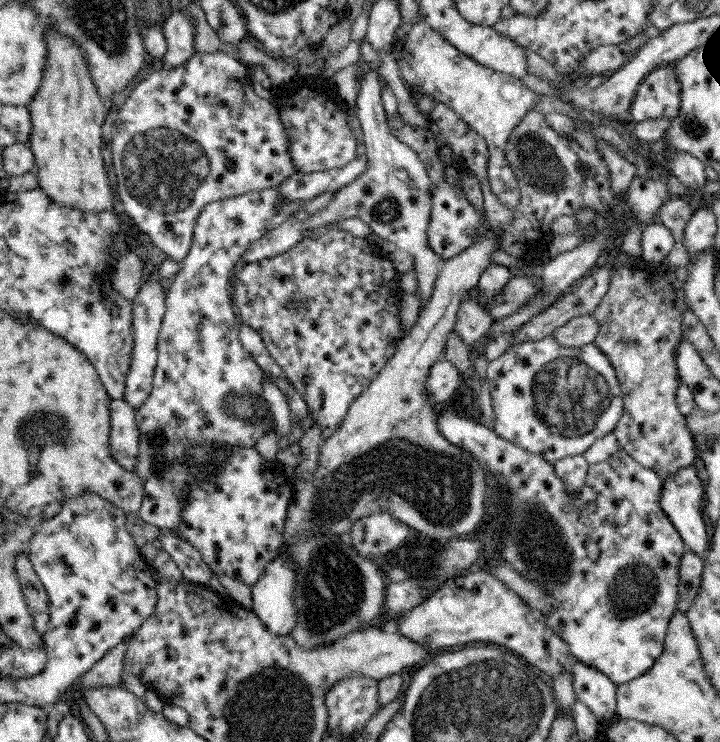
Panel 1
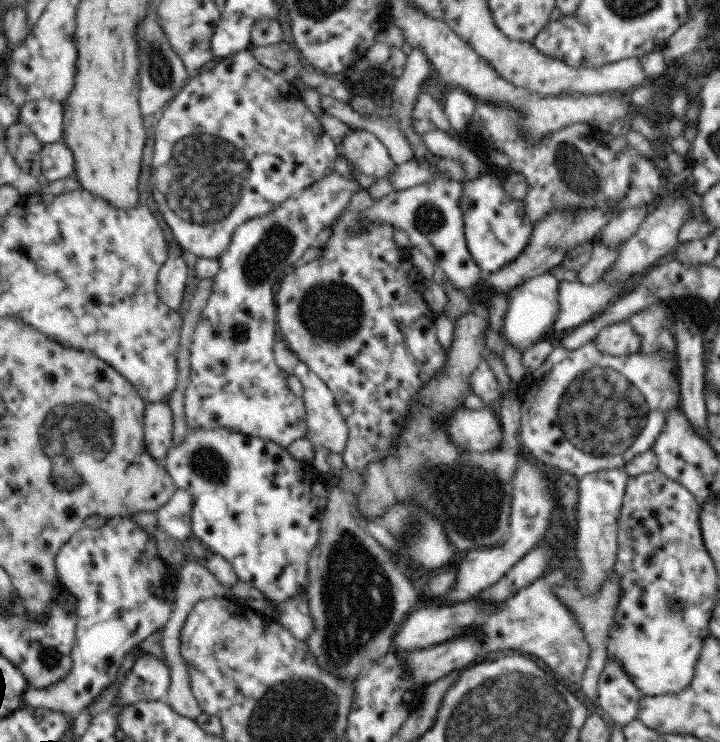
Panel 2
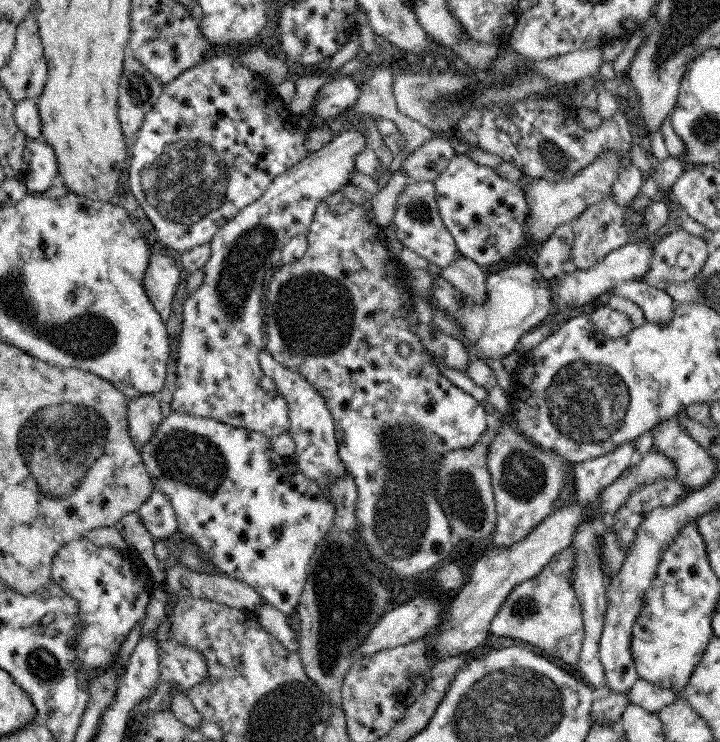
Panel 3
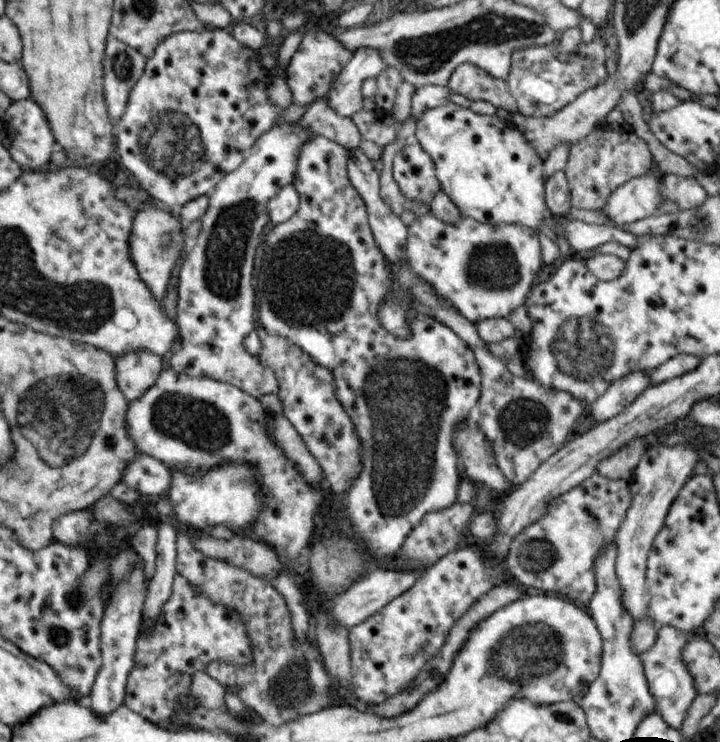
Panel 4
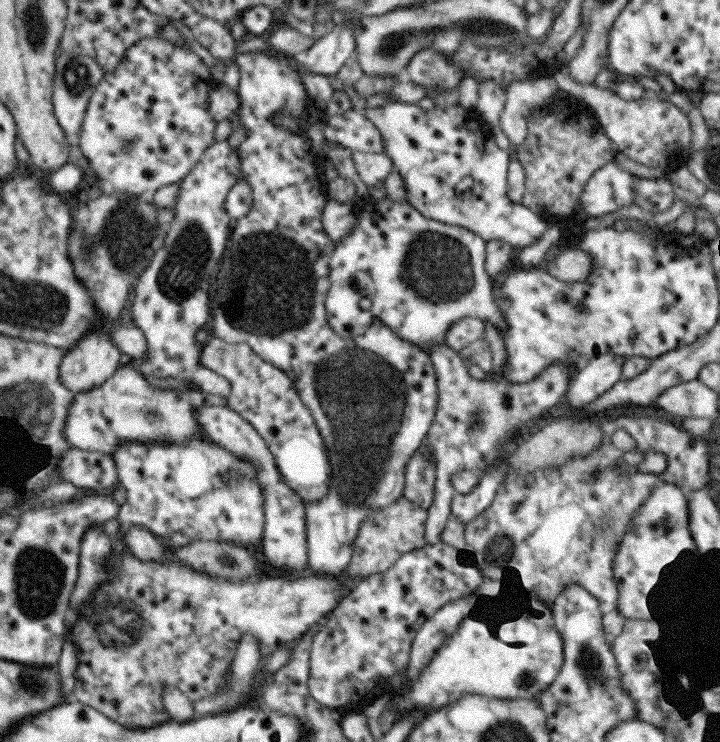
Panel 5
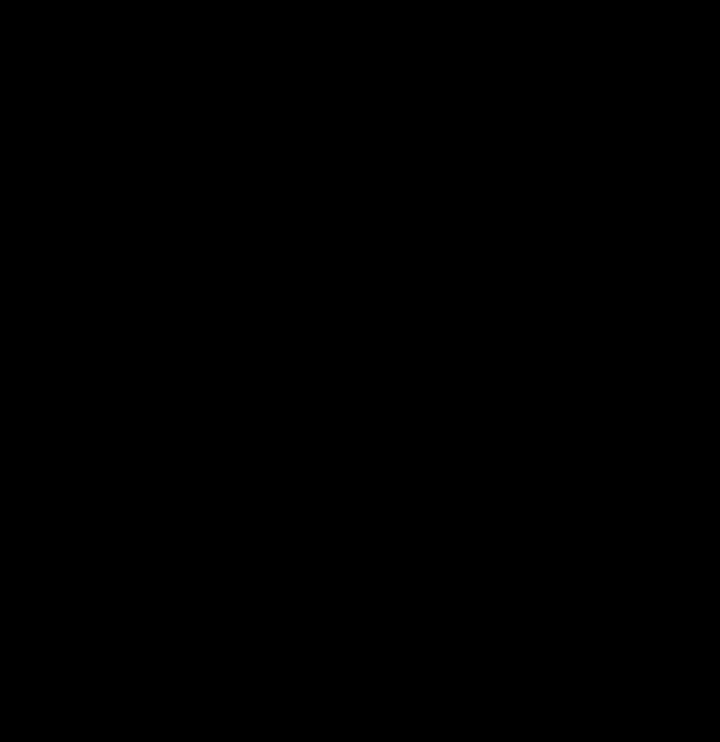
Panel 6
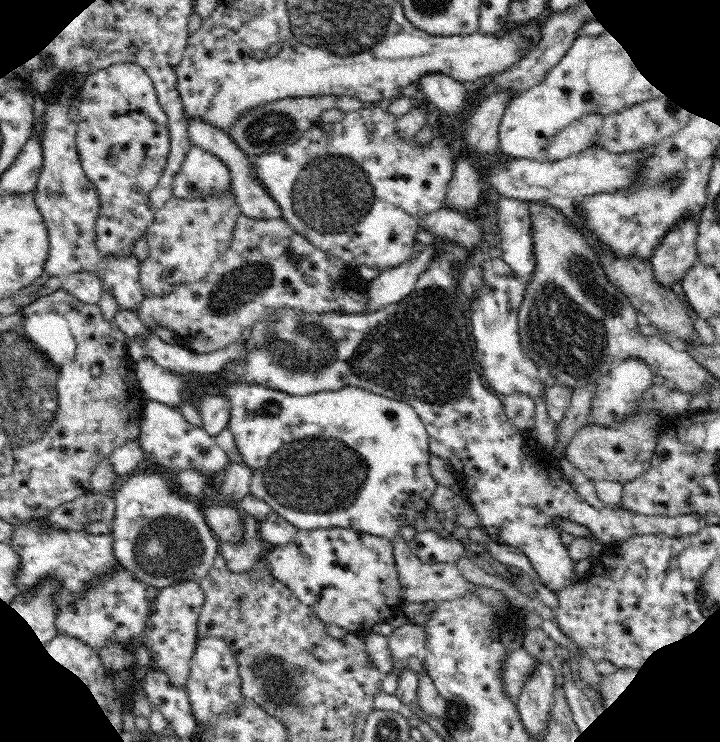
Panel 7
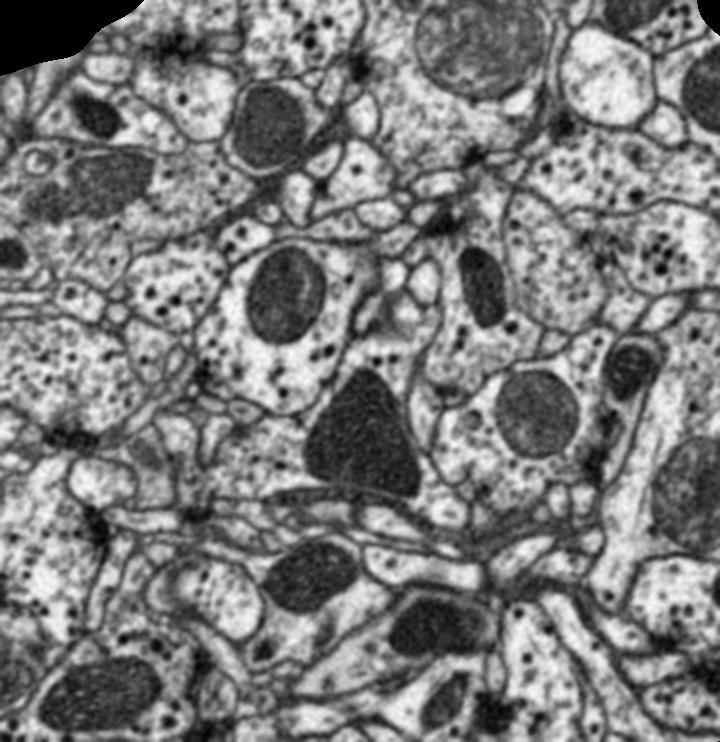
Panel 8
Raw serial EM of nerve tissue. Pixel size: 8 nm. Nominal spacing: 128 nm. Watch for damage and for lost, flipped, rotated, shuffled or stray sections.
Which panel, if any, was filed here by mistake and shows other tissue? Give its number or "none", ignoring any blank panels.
none

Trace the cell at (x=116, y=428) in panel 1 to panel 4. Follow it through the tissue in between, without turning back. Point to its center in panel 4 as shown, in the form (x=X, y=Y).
(x=139, y=373)

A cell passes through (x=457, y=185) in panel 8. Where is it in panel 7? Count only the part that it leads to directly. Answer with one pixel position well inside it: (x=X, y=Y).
(x=158, y=385)

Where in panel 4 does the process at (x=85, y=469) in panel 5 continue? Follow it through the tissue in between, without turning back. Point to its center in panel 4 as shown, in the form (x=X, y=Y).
(x=149, y=475)

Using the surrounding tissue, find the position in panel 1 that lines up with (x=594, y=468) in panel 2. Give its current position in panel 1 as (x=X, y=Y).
(x=560, y=454)

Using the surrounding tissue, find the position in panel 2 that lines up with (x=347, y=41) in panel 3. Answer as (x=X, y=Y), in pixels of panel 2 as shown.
(x=369, y=45)

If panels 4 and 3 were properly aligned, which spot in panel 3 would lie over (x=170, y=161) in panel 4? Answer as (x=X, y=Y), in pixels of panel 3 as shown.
(x=180, y=197)

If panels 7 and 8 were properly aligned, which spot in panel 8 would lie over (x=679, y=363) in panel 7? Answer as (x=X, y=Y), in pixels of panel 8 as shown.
(x=245, y=668)

